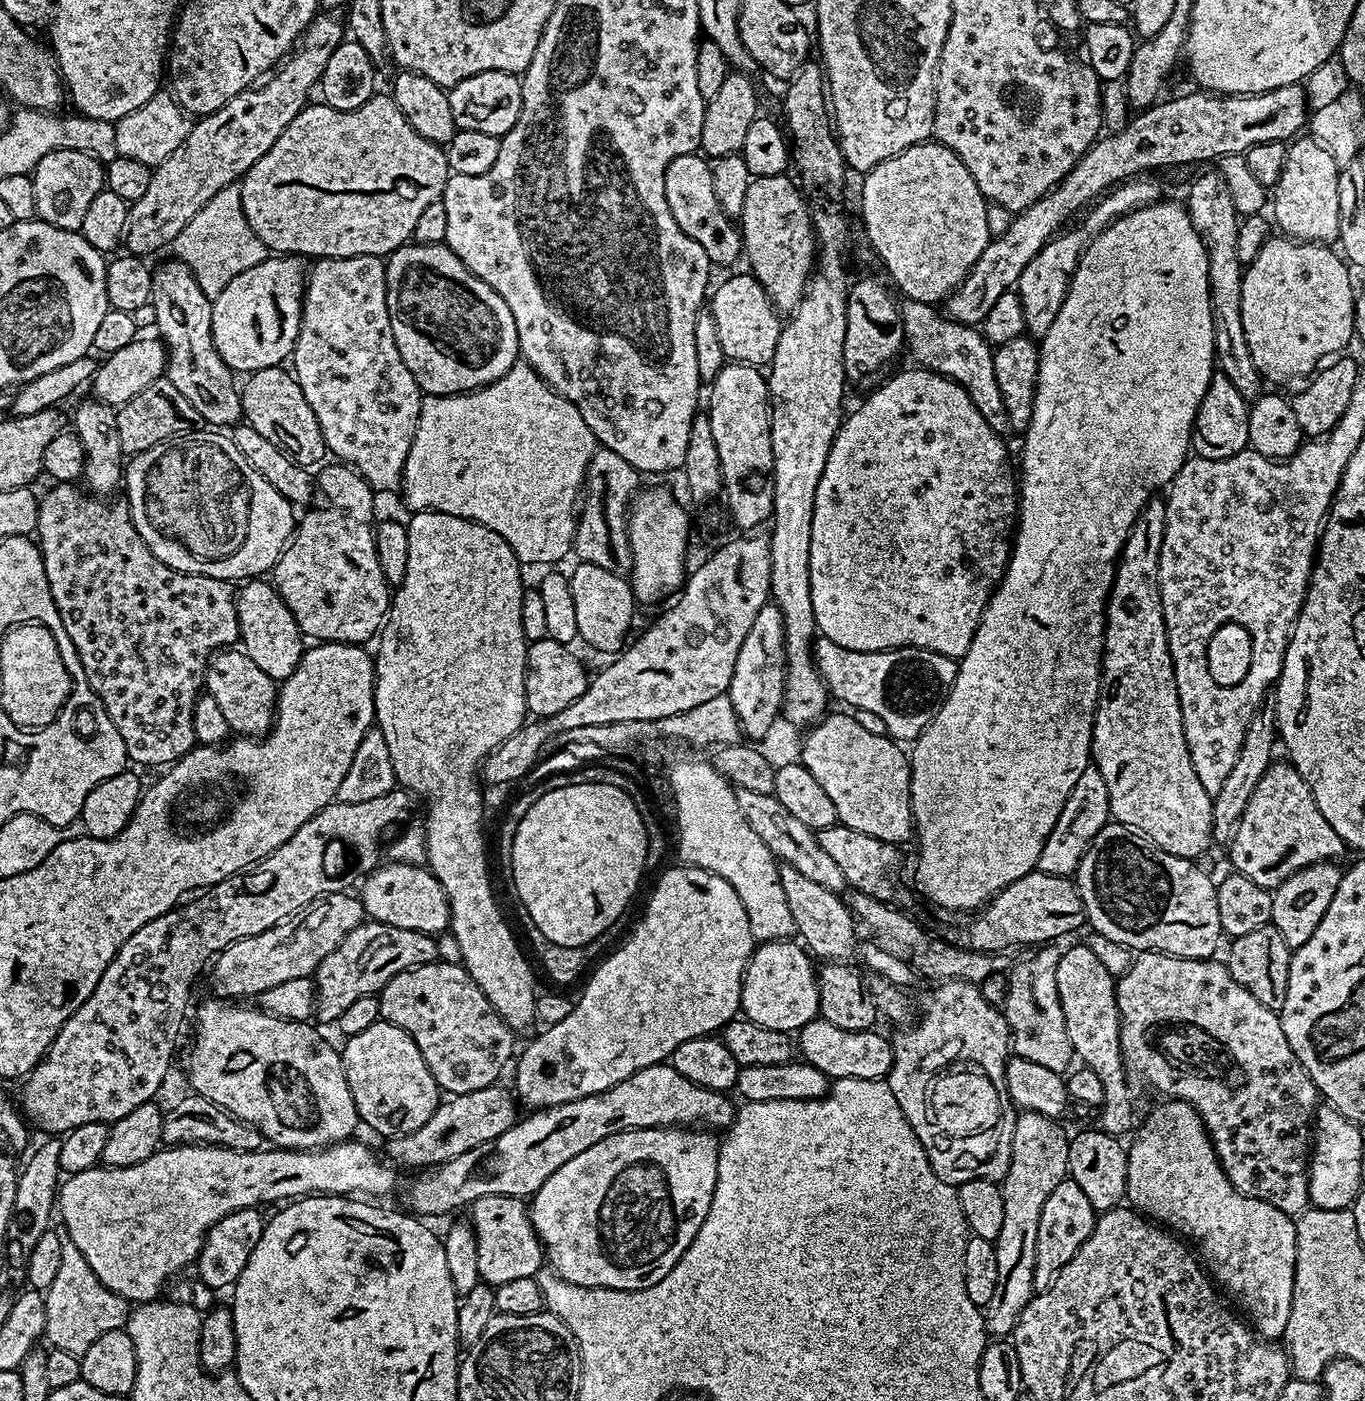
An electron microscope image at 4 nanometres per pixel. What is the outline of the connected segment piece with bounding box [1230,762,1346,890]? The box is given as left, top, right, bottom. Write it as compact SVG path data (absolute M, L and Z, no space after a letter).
M1273 762L1262 774L1258 786L1254 786L1254 794L1250 794L1250 802L1246 802L1246 810L1242 814L1242 822L1238 822L1238 830L1234 834L1230 845L1232 851L1232 865L1235 871L1240 872L1246 878L1258 882L1258 886L1274 890L1290 874L1302 870L1306 866L1318 863L1319 860L1335 861L1336 856L1346 852L1344 839L1326 822L1322 810L1318 810L1318 802L1310 790L1310 786L1298 774L1298 770L1291 762Z

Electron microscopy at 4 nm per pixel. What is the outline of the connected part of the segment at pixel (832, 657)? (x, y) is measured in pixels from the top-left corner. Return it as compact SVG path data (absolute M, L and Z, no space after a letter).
M817 635L814 663L824 679L824 686L849 709L870 710L886 722L888 736L897 742L914 742L930 726L946 702L956 681L957 661L925 648L891 648L885 652L846 650L838 642Z

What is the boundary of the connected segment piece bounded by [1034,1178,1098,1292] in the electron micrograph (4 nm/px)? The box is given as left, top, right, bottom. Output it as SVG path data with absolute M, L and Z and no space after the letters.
M1065 1178L1054 1186L1054 1194L1046 1198L1046 1206L1042 1206L1042 1218L1038 1218L1038 1246L1034 1254L1034 1289L1045 1292L1052 1284L1052 1279L1078 1254L1082 1242L1090 1238L1096 1225L1097 1211L1090 1198L1082 1194L1082 1186L1071 1178Z

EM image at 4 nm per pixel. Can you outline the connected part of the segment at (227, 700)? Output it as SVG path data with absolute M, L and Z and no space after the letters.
M220 650L213 655L208 666L206 692L214 698L214 702L218 702L229 729L237 737L263 737L275 721L277 681L272 680L266 670L254 666L252 659L243 650Z

